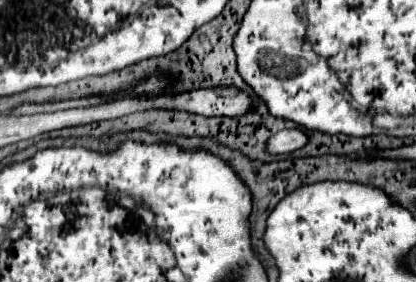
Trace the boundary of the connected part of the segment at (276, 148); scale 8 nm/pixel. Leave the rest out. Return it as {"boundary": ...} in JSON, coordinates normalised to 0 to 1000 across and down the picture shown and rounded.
{"boundary":[[[685,457],[642,500],[642,535],[647,543],[704,543],[733,521],[738,500],[743,486],[724,457]]]}

